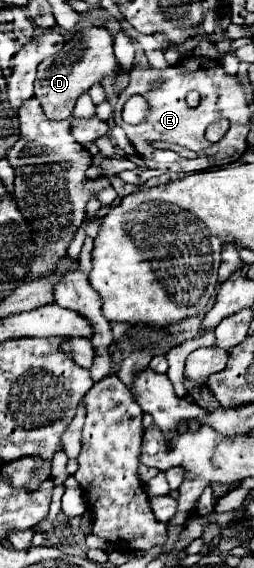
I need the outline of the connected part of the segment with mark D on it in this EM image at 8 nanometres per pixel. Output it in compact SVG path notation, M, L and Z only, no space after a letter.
M87 27L75 33L75 37L69 43L65 43L59 53L39 63L35 79L35 97L39 99L47 119L63 121L71 117L73 107L81 93L89 91L93 83L99 83L101 79L115 73L117 73L117 59L113 55L113 39L109 31L103 27Z

